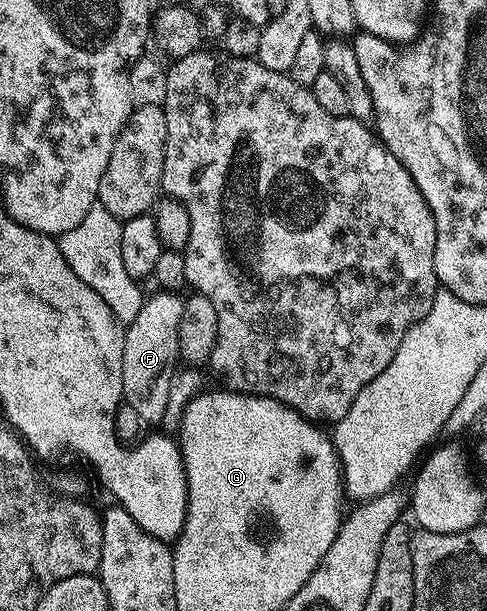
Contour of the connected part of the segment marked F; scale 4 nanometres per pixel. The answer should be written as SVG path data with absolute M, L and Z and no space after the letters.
M156 291L156 294L145 296L138 315L134 315L134 319L129 323L123 330L124 342L122 343L122 395L124 396L123 401L121 401L118 411L116 412L116 436L121 439L129 439L128 437L136 437L135 439L140 439L145 436L149 431L155 430L157 426L163 422L164 412L168 406L168 400L170 399L170 387L172 386L172 381L176 378L178 372L178 364L181 360L180 356L180 344L178 343L178 327L182 323L182 307L184 306L184 297L181 296L179 292L176 291Z

